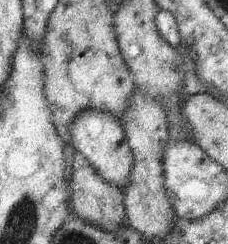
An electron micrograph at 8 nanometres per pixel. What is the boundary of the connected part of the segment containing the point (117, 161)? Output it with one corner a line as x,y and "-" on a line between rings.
88,108
78,114
76,122
70,130
70,144
73,148
84,154
90,164
94,166
110,182
118,184
118,188
124,189
130,181
130,174
134,171
134,154
129,146
129,138
126,137
122,122
112,114

